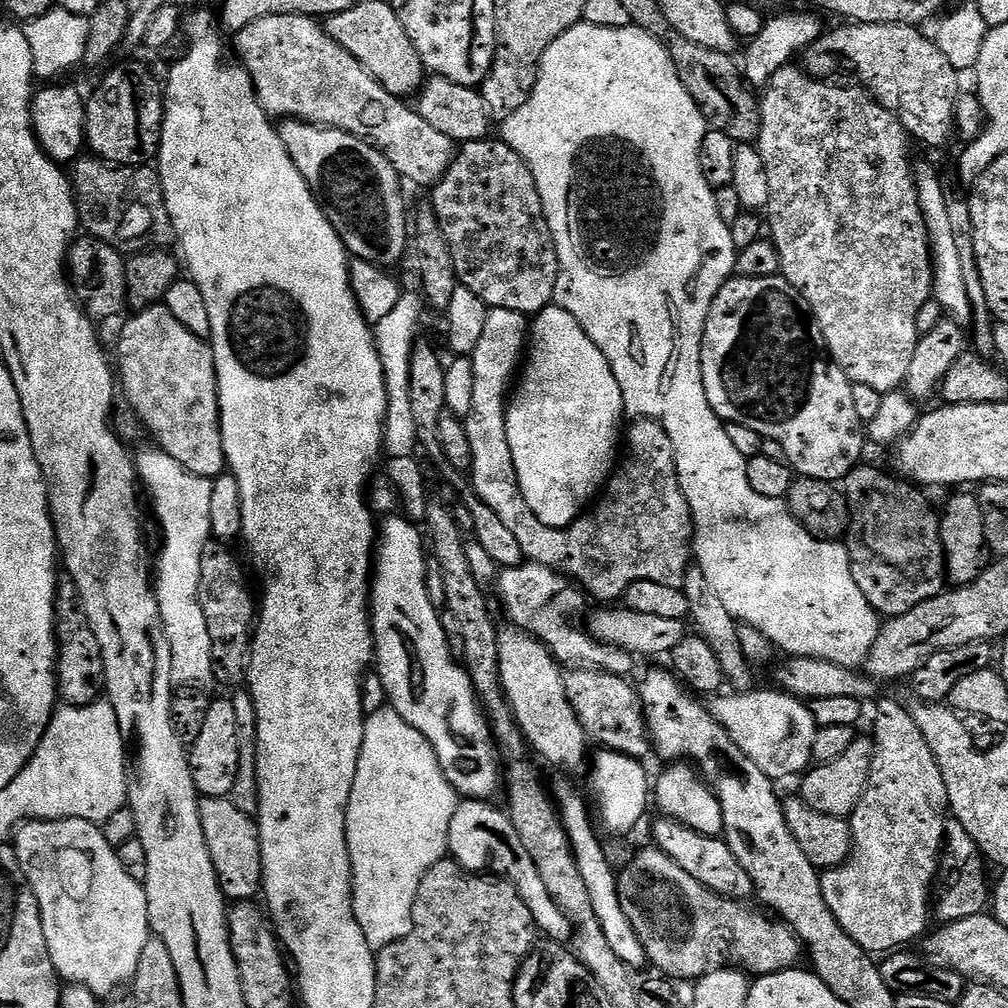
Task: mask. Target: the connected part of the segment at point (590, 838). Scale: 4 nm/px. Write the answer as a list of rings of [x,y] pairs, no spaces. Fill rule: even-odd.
[[[572,792],[564,793],[558,800],[558,814],[561,818],[561,824],[564,832],[571,843],[572,852],[575,854],[575,862],[578,864],[579,874],[589,891],[590,902],[594,909],[594,914],[599,920],[599,924],[606,934],[606,940],[610,943],[610,948],[614,954],[617,954],[619,960],[633,970],[639,970],[645,967],[647,956],[637,935],[634,934],[634,928],[630,925],[629,919],[622,911],[621,899],[617,894],[617,873],[612,870],[604,848],[592,826],[588,816],[588,810],[583,798]]]

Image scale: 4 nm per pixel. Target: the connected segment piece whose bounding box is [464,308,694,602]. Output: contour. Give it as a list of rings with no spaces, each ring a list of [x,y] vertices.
[[[491,309],[483,327],[482,338],[474,346],[470,355],[474,374],[474,396],[470,412],[464,420],[464,429],[470,438],[472,451],[471,491],[475,492],[484,505],[502,522],[506,522],[510,534],[518,538],[525,557],[531,563],[552,568],[575,582],[589,597],[597,596],[600,602],[616,602],[623,597],[624,591],[634,582],[662,582],[662,586],[683,588],[684,579],[694,556],[694,525],[692,511],[682,494],[680,476],[676,473],[674,448],[666,430],[656,420],[637,419],[632,429],[626,432],[626,447],[622,459],[615,465],[598,499],[566,528],[551,528],[538,522],[536,515],[526,506],[520,487],[516,481],[514,462],[506,438],[506,401],[514,384],[514,377],[522,364],[526,352],[526,341],[530,336],[530,320],[525,313],[514,310]]]

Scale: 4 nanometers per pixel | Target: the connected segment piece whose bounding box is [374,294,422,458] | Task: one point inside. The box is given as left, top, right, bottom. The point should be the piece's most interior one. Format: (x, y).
(393, 335)

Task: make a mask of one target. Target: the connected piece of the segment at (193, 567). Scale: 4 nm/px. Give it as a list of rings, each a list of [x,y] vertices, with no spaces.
[[[159,446],[144,448],[134,456],[134,463],[141,481],[144,480],[156,499],[156,516],[160,519],[160,528],[164,531],[164,545],[160,548],[160,561],[154,564],[154,587],[156,601],[160,607],[160,617],[166,638],[170,642],[172,655],[172,679],[177,685],[195,684],[208,686],[214,673],[210,630],[206,626],[206,614],[200,605],[200,579],[202,578],[202,554],[213,539],[210,522],[210,498],[212,480],[198,477],[188,472]]]

